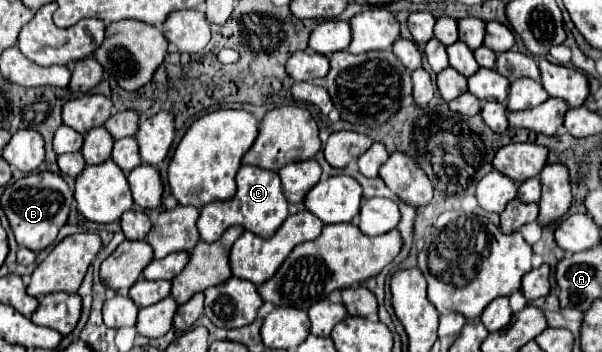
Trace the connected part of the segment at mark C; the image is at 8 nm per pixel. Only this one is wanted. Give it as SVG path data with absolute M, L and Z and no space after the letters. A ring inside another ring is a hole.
M241 165L237 173L237 195L231 201L213 201L211 205L205 205L201 209L197 229L201 239L207 243L217 241L231 225L241 225L259 237L271 237L287 215L287 199L283 195L279 175L255 165Z

